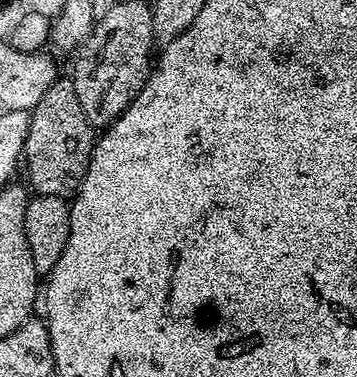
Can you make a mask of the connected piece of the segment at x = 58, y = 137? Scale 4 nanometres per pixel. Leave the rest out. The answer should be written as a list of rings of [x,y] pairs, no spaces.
[[[58,76],[29,116],[23,155],[23,170],[29,173],[28,185],[33,185],[37,194],[72,199],[89,167],[94,141],[95,127],[87,120],[79,96],[75,96],[72,77]]]

